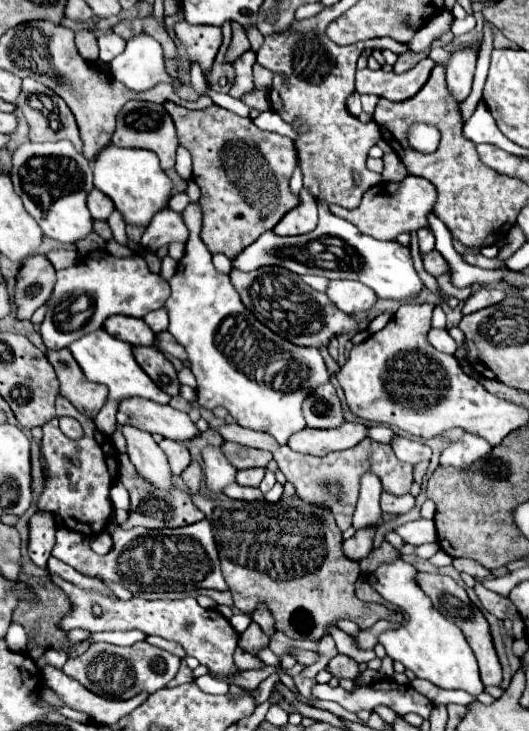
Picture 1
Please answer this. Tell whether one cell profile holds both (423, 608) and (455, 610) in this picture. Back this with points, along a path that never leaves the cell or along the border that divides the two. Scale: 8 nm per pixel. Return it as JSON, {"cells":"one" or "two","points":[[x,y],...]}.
{"cells":"two","points":[[418,573],[417,579],[421,589],[430,597],[435,609],[461,629],[477,661]]}

